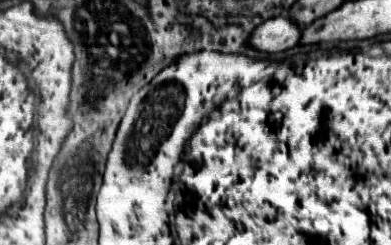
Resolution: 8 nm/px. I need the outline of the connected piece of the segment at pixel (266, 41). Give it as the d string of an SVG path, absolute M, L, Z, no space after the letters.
M277 16L253 32L251 46L261 52L283 52L293 48L301 40L301 34L303 28L295 20L289 20L289 16Z

